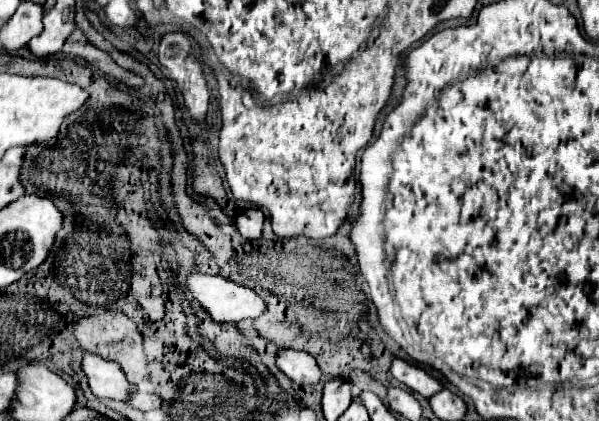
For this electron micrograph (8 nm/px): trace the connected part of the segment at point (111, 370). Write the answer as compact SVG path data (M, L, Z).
M85 353L83 371L89 377L89 387L99 399L129 401L133 395L133 383L127 379L121 365L105 361L93 353Z

